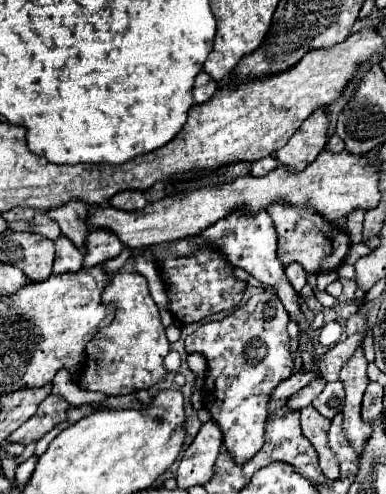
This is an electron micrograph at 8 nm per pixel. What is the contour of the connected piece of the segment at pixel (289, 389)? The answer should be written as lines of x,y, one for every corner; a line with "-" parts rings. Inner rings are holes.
313,370
313,372
295,372
291,378
283,380
283,382
275,388
273,398
285,400
285,398
293,396
295,392
299,392
301,388
305,388
305,386
309,384
309,380
315,380
315,378
319,378
319,372
315,372
315,370

